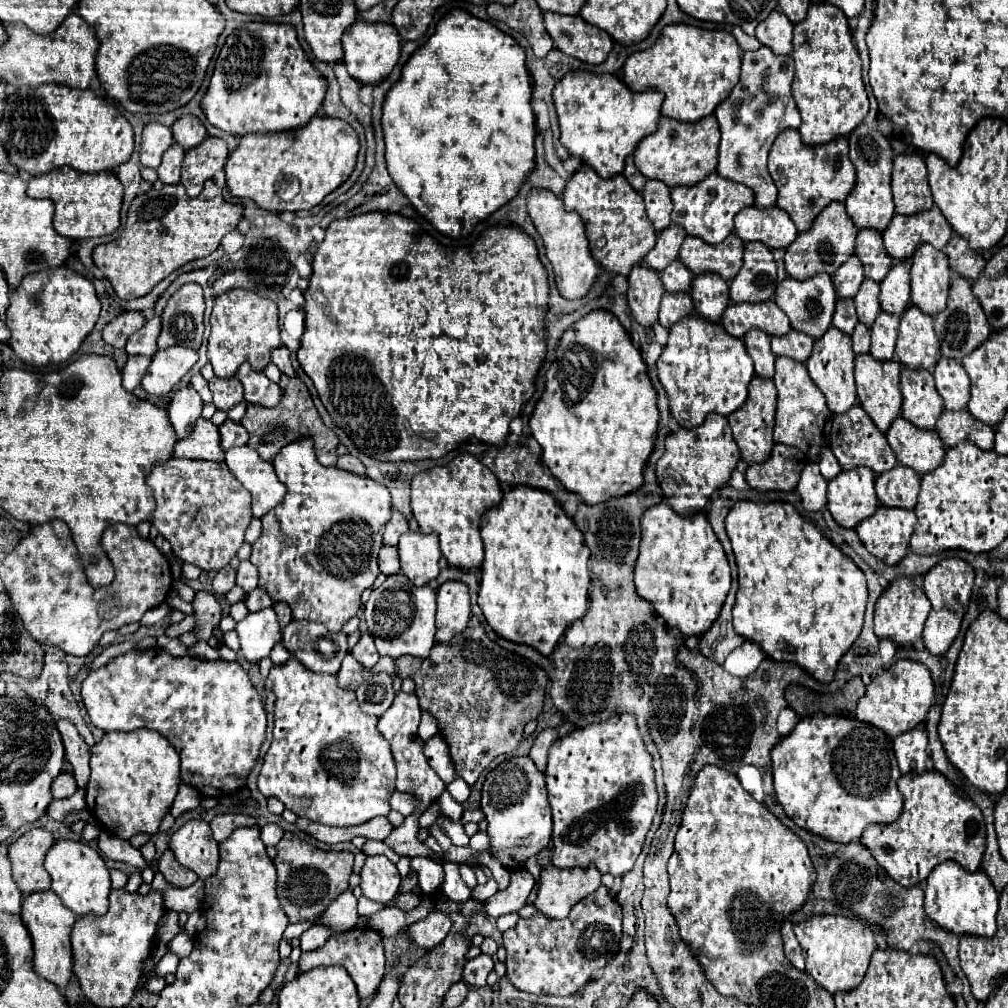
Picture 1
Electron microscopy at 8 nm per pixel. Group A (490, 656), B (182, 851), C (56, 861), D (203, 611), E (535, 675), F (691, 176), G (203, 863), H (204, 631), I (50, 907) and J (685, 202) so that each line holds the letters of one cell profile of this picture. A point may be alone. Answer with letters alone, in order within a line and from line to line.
A E
B G
C
D H
F
I
J

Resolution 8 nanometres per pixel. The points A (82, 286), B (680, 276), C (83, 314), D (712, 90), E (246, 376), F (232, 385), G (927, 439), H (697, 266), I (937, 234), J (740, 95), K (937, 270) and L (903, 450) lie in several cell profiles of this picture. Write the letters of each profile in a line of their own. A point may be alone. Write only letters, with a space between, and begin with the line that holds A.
A C
B
D
E
F
G L
H
I
J
K

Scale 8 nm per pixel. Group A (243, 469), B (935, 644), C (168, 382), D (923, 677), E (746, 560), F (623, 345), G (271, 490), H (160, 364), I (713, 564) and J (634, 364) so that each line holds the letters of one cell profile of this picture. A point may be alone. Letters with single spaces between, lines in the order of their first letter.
A G
B
C H
D
E
F J
I

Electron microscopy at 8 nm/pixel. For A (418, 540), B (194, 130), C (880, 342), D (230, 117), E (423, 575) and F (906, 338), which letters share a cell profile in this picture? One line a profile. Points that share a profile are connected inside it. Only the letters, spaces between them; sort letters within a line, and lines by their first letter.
A E
B
C
D
F

